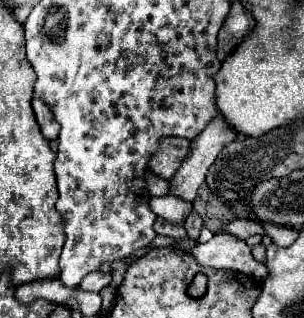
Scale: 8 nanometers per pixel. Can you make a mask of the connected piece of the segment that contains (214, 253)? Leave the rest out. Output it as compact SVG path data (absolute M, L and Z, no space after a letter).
M215 233L211 241L203 245L197 243L187 253L205 267L229 269L249 275L253 279L265 279L269 275L267 267L253 259L251 249L245 245L245 241L227 233Z

